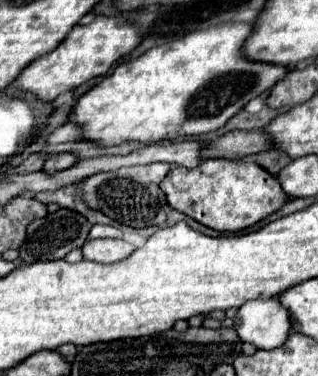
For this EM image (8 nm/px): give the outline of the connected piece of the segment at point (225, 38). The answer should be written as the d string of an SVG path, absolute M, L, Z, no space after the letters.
M254 23L214 25L158 45L134 61L120 63L110 77L94 85L88 93L78 99L70 121L78 123L84 129L84 139L90 139L100 145L120 145L124 141L156 143L164 139L216 131L224 127L224 123L232 119L240 109L244 109L250 99L262 95L264 91L270 91L280 79L290 73L288 67L250 61L242 55L244 43L252 35L252 31Z

